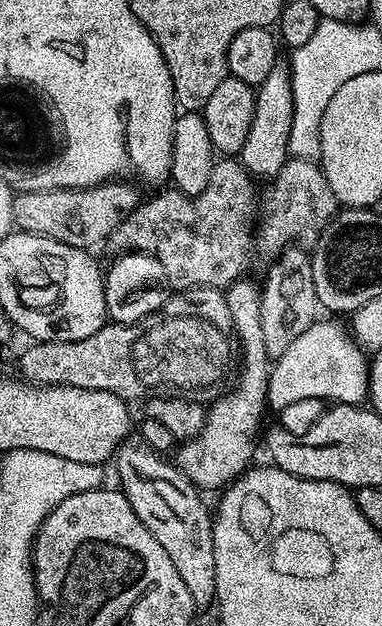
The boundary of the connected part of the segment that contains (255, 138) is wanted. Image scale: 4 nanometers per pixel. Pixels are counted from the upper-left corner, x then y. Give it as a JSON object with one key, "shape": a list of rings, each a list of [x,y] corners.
{"shape":[[[279,63],[272,67],[268,79],[264,79],[264,83],[257,86],[254,95],[252,127],[248,127],[248,139],[244,139],[244,147],[240,154],[240,164],[246,168],[251,178],[272,179],[284,167],[290,147],[293,110],[290,66]]]}

